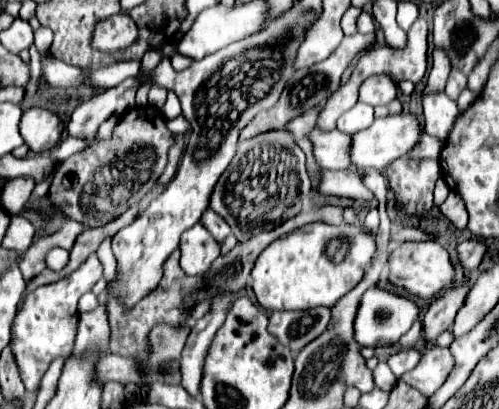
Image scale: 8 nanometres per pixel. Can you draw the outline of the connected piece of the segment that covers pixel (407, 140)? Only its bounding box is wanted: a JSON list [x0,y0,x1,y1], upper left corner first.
[351,112,423,170]

